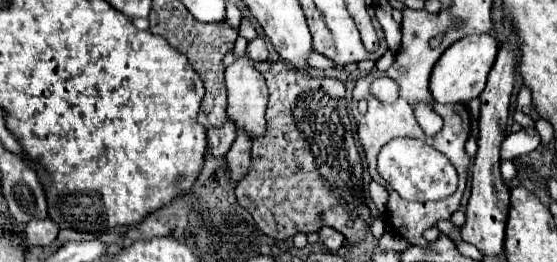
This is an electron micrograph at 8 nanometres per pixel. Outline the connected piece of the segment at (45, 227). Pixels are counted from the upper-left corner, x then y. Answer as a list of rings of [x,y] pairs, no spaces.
[[[51,219],[31,221],[25,225],[25,239],[29,245],[51,245],[57,239],[59,227]]]

